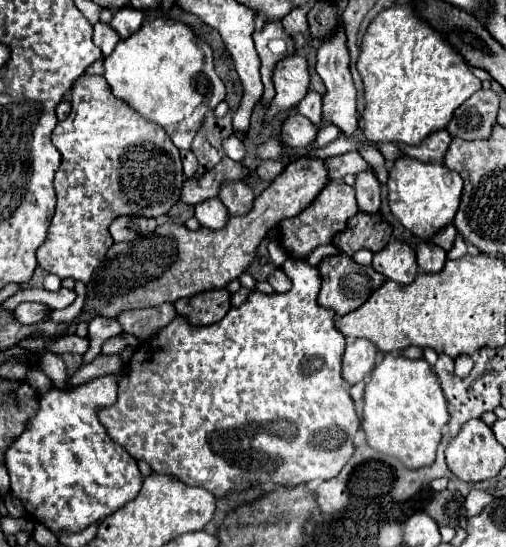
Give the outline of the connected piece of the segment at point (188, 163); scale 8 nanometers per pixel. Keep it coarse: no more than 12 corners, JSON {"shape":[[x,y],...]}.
{"shape":[[183,150],[183,172],[193,178],[197,172],[197,158],[191,150]]}

